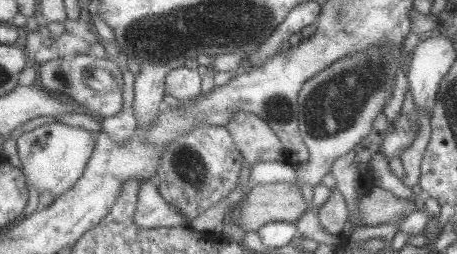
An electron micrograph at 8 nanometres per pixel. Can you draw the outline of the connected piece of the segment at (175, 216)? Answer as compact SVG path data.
M142 180L140 183L139 204L135 214L135 225L141 229L155 229L156 227L179 226L186 221L183 214L164 202L159 191L149 181Z

